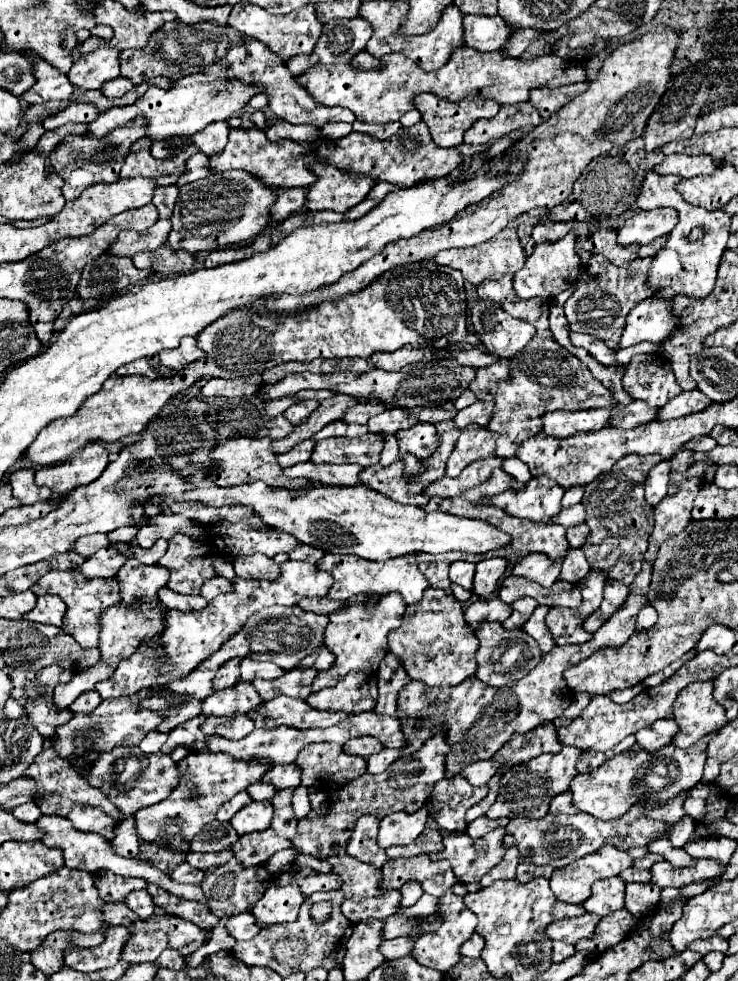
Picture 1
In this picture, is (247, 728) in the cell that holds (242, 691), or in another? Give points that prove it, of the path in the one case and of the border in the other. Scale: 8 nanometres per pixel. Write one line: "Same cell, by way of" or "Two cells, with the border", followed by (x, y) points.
Two cells, with the border (206, 717), (220, 717), (220, 719), (224, 719), (226, 717), (235, 717), (236, 715), (248, 714)

